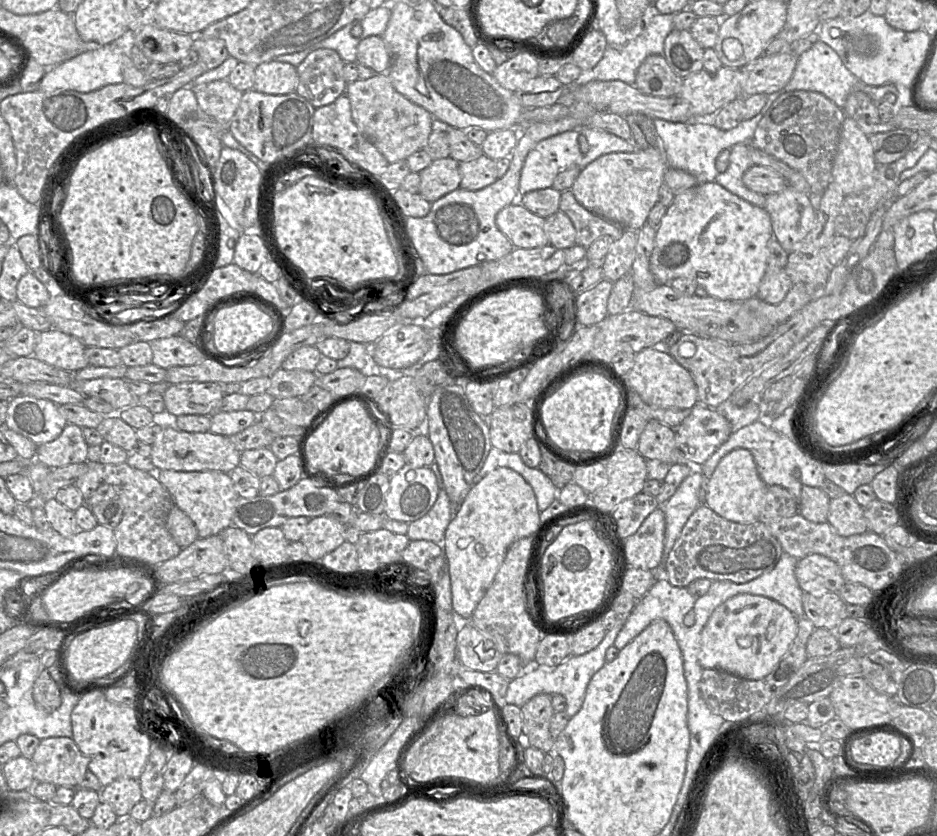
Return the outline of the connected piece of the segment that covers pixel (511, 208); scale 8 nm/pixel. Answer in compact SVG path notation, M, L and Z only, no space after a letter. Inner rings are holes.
M517 200L500 210L495 221L514 248L532 249L549 244L545 218L530 212Z

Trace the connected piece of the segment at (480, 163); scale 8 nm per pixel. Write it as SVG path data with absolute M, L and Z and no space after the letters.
M483 153L472 160L459 163L459 171L461 173L460 188L465 190L477 191L498 179L496 161Z

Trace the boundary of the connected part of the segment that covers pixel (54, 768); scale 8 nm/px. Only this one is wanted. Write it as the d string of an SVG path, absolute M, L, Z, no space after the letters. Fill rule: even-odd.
M72 738L42 739L32 758L35 783L77 788L88 770L88 758Z

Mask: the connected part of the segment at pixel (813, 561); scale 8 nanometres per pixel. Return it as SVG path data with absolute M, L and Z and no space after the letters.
M810 554L798 559L795 577L805 593L839 591L846 582L838 565L820 554Z

